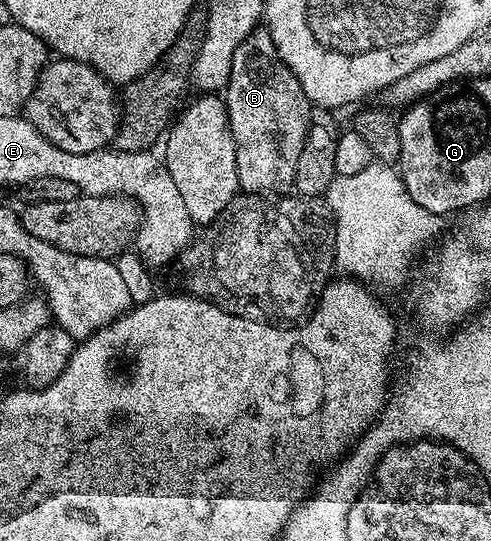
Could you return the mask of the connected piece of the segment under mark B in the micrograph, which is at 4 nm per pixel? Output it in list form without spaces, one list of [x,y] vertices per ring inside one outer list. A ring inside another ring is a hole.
[[[265,26],[254,29],[240,44],[232,60],[232,74],[224,89],[226,113],[230,119],[232,138],[236,142],[236,174],[238,186],[246,194],[267,194],[293,189],[296,178],[296,162],[300,150],[304,150],[306,135],[310,129],[310,99],[302,92],[300,82],[292,70],[280,58]]]

